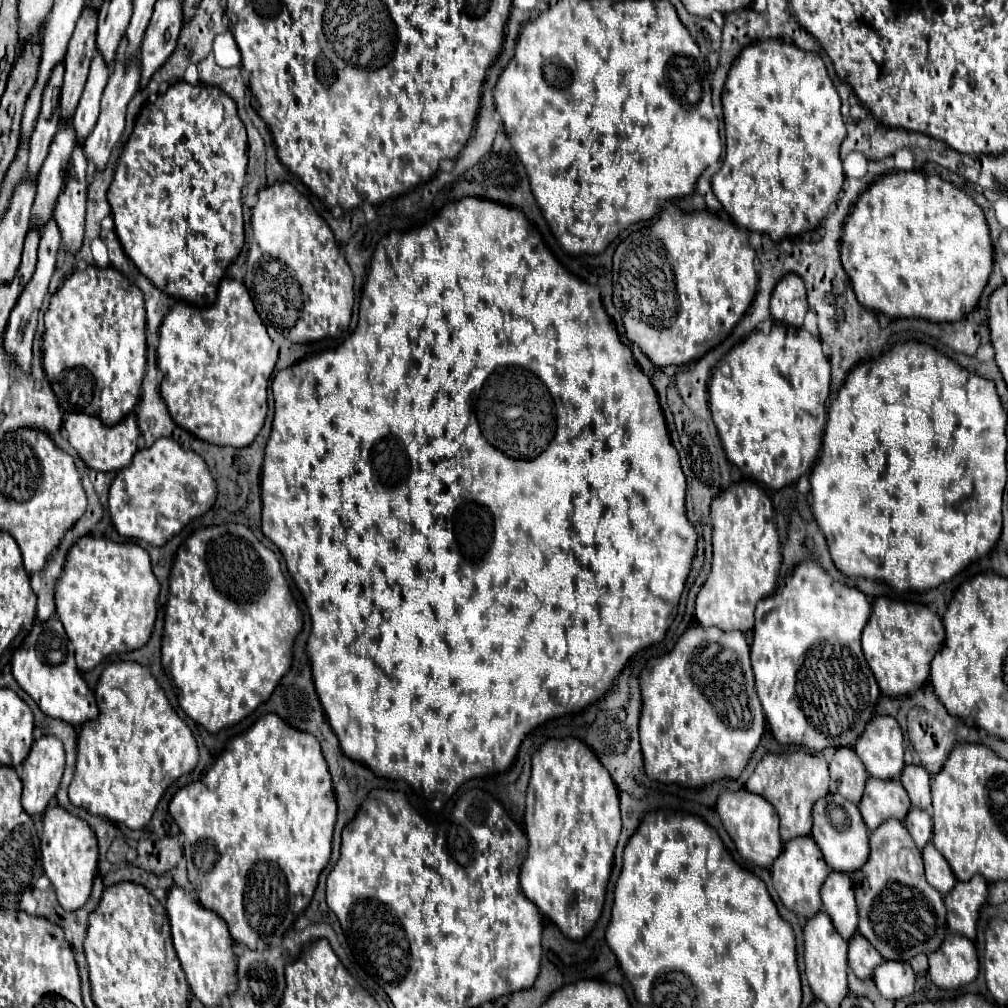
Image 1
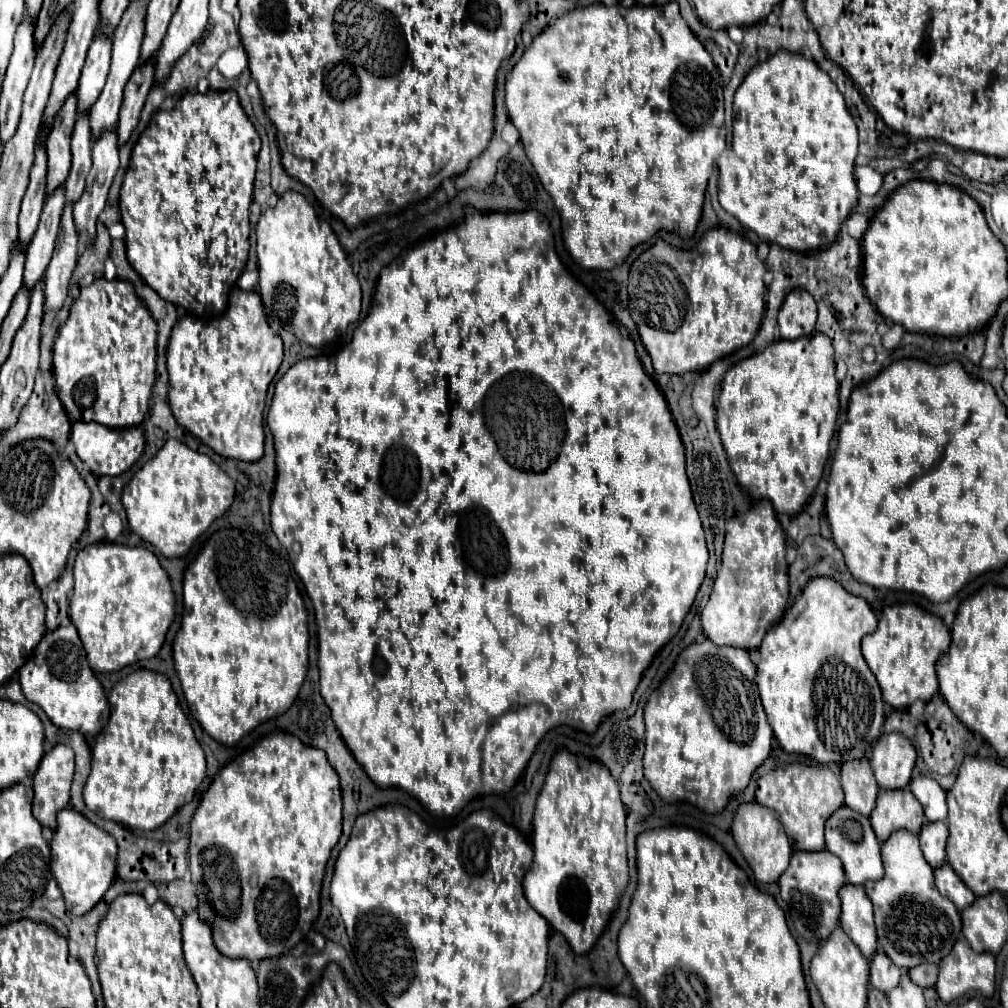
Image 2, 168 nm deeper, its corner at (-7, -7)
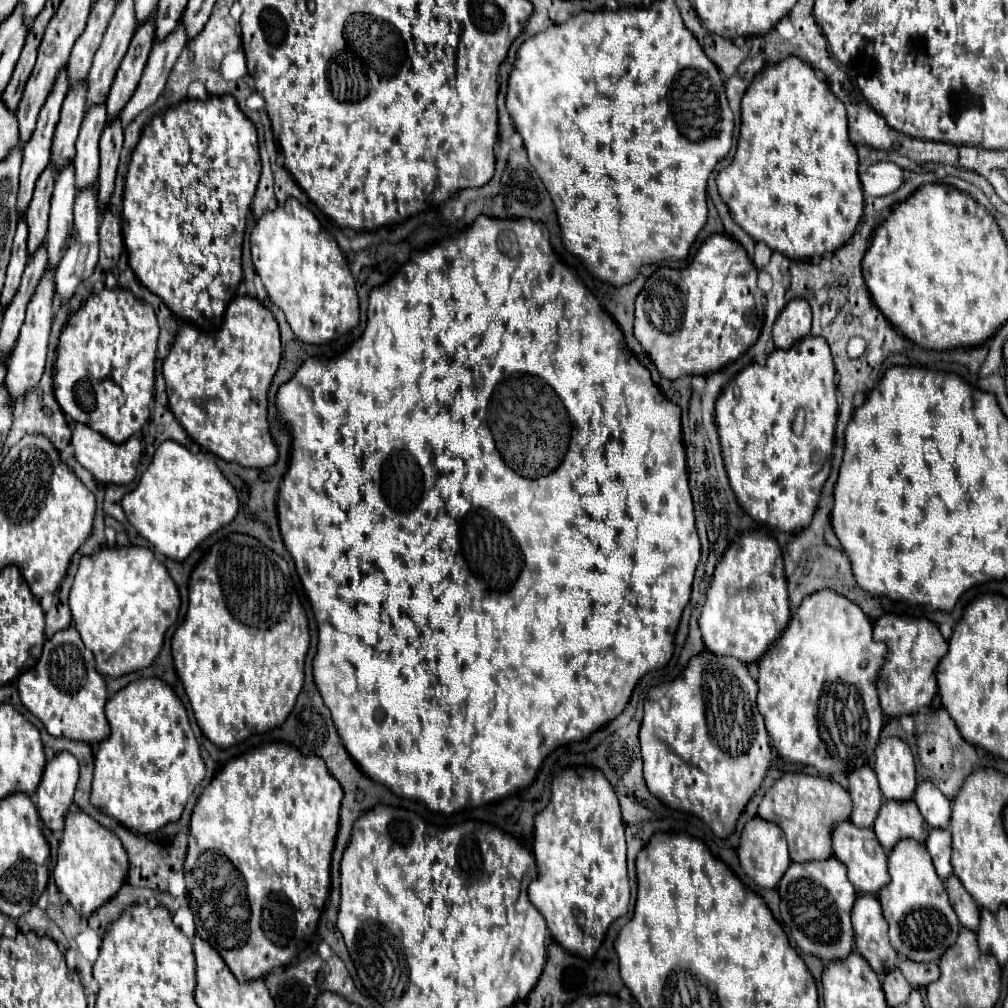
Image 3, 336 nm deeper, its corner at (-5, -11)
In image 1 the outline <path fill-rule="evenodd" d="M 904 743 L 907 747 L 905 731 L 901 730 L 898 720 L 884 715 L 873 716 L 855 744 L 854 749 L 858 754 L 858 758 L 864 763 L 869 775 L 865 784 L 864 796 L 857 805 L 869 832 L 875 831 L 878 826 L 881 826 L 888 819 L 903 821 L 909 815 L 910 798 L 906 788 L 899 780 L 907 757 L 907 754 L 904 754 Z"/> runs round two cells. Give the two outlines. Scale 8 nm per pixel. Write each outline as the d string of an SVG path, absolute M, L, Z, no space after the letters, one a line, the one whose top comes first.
M888 715L873 716L864 732L858 737L854 749L858 758L864 763L869 777L882 780L899 779L907 757L907 754L904 754L904 743L907 747L905 731L901 730L897 719Z
M869 777L864 796L857 806L869 832L872 832L888 819L903 821L909 815L911 802L899 779Z

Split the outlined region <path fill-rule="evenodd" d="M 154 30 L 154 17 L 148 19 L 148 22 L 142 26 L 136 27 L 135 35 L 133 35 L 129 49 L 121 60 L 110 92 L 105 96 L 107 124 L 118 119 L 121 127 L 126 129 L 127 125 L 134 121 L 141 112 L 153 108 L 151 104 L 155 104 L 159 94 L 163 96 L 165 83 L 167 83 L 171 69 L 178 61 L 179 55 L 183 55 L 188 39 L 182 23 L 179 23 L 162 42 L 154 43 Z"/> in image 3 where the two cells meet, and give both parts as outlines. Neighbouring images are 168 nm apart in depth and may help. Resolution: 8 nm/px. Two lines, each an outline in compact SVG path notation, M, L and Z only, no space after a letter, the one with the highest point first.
M154 17L142 26L136 27L135 35L121 60L110 92L105 96L107 124L118 119L119 113L135 93L151 49L154 49L154 30Z
M179 23L162 42L154 43L137 89L119 113L121 127L127 128L145 109L151 109L159 94L163 96L171 69L188 44L186 29Z

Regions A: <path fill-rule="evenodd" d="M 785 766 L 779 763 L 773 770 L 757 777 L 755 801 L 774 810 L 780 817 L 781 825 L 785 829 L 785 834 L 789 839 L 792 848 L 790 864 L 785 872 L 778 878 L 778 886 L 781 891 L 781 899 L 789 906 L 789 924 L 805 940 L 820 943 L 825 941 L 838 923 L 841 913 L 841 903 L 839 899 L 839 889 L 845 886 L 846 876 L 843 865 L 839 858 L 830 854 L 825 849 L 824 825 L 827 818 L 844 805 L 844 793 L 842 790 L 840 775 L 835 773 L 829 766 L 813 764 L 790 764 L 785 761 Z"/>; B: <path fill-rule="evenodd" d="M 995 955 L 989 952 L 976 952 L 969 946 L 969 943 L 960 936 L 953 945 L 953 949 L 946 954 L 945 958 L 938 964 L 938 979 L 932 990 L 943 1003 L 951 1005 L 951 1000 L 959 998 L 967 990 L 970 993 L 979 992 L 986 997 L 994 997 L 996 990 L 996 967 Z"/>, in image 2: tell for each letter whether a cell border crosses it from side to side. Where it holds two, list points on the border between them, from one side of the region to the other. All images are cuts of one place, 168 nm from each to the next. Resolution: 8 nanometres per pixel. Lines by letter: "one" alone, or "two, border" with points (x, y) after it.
A: two, border (824, 849), (801, 849), (793, 852)
B: one

